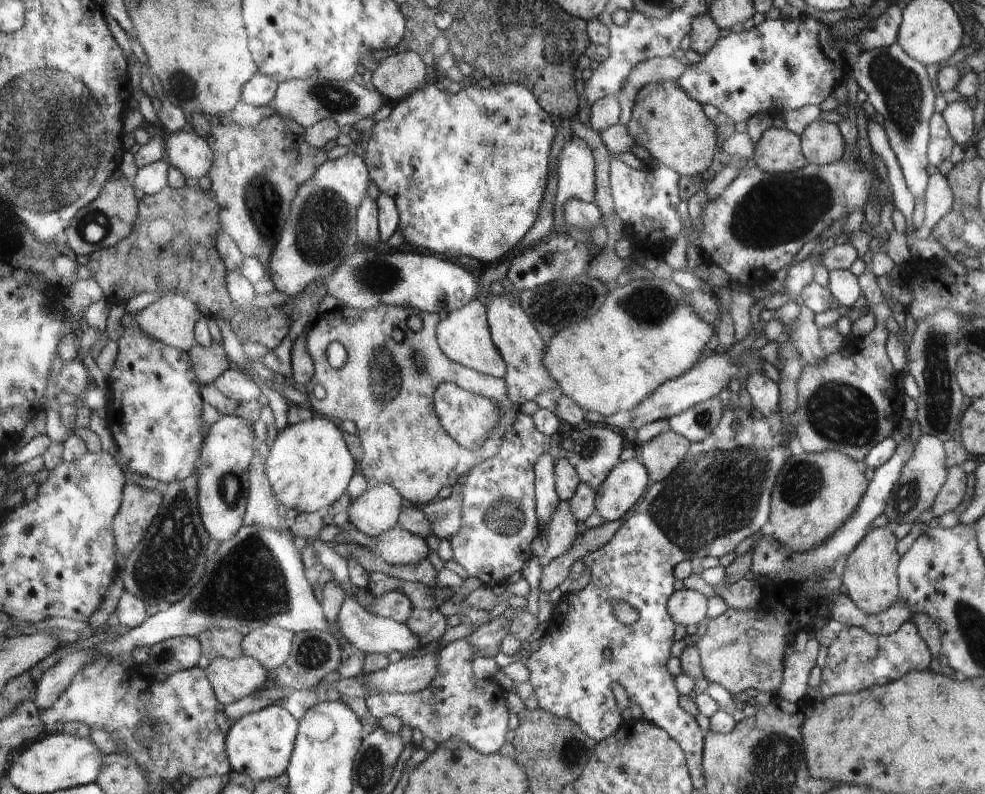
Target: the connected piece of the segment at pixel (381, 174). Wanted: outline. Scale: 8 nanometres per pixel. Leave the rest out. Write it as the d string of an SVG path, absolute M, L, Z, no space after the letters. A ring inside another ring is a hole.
M498 84L488 88L471 85L463 87L456 93L441 91L434 85L414 91L406 100L394 104L390 116L386 120L376 122L371 130L361 139L366 151L364 160L371 170L372 182L380 194L391 196L399 205L400 229L404 235L406 246L416 246L417 250L435 253L443 258L452 258L454 254L476 259L482 265L490 262L503 261L516 248L516 245L527 235L534 226L543 204L544 192L547 192L548 170L552 142L555 142L556 128L550 118L550 113L543 108L534 93L520 84Z

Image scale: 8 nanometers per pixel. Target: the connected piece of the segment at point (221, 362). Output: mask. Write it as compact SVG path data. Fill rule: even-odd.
M214 340L212 346L202 346L196 343L196 346L189 351L192 364L196 368L198 380L203 387L204 384L212 384L225 372L234 366L233 362L226 354L222 342Z

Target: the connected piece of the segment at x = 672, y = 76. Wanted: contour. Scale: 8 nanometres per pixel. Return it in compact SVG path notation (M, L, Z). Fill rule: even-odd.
M674 56L650 60L644 60L636 66L636 70L628 76L623 84L617 99L622 106L622 114L619 122L627 126L632 116L633 105L635 104L636 92L647 84L662 82L663 80L678 81L679 78L690 68L691 63L685 58Z

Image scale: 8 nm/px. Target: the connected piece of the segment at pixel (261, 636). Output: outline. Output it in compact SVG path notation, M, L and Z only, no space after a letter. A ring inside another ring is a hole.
M264 625L243 636L244 655L259 660L268 672L275 673L286 662L295 633L274 625Z

